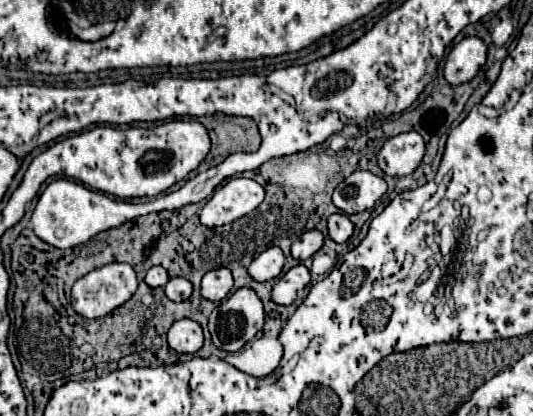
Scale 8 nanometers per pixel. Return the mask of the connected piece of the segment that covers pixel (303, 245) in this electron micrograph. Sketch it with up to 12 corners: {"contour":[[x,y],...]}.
{"contour":[[318,230],[304,232],[292,244],[292,256],[300,262],[322,248]]}

